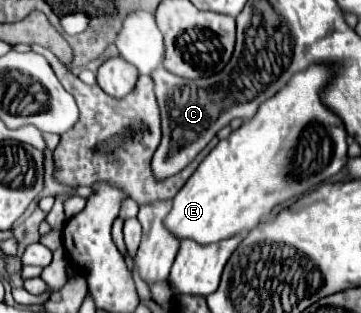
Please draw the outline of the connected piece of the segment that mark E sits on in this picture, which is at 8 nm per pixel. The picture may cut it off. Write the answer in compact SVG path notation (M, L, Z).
M309 66L303 72L297 72L289 80L289 86L281 88L281 94L275 94L273 98L269 98L269 102L263 102L261 110L257 110L251 120L245 120L241 128L233 130L227 140L221 140L207 154L207 158L199 164L187 184L173 198L173 208L165 218L167 228L177 238L191 238L199 244L211 244L231 238L239 232L249 232L259 222L267 220L277 206L293 202L301 194L315 190L319 184L335 176L345 166L345 124L321 102L321 90L325 90L325 82L333 78L331 70L333 66Z

